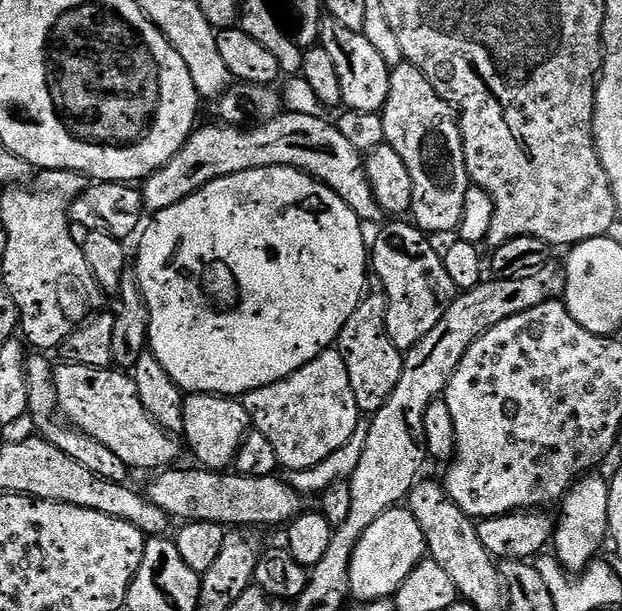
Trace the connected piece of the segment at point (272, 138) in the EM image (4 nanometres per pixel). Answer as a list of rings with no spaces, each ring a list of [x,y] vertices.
[[[283,112],[272,120],[259,122],[247,128],[242,124],[217,124],[218,126],[199,125],[190,139],[182,145],[180,152],[156,172],[152,172],[141,183],[142,204],[147,211],[157,212],[180,204],[200,188],[220,180],[224,176],[236,176],[236,172],[248,172],[256,168],[287,166],[302,170],[310,177],[322,182],[329,190],[336,192],[352,212],[363,223],[381,223],[384,213],[378,206],[368,184],[364,156],[344,136],[340,136],[333,121],[325,122],[325,117],[298,115]]]

